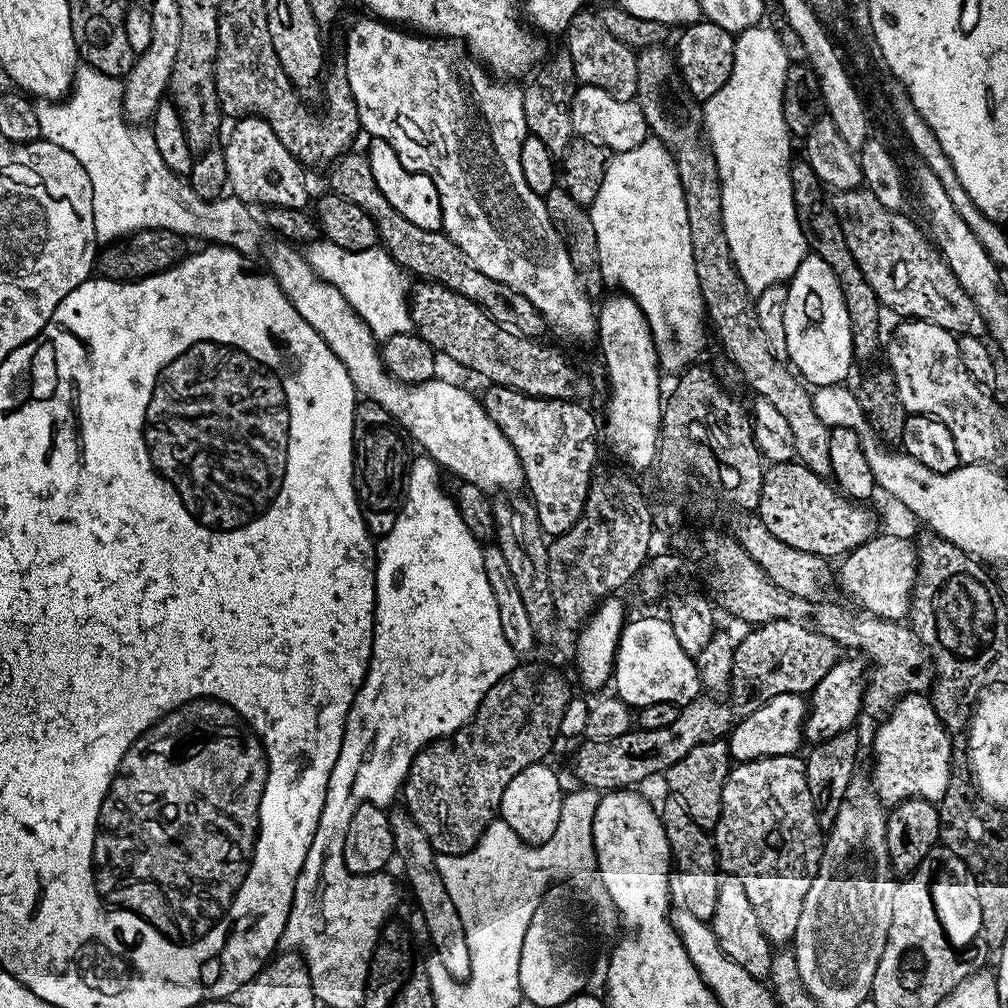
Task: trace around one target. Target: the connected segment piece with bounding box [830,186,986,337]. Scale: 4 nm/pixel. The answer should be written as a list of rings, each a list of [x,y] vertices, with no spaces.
[[[861,186],[853,188],[851,192],[838,192],[831,197],[830,203],[838,222],[842,226],[842,235],[846,238],[846,246],[850,246],[850,254],[854,254],[854,262],[858,262],[858,270],[862,270],[862,278],[870,282],[870,287],[874,289],[874,294],[878,294],[881,305],[892,312],[897,312],[897,317],[910,320],[929,320],[934,326],[942,326],[948,332],[959,334],[960,336],[985,335],[984,319],[982,314],[978,314],[978,306],[962,290],[958,278],[950,270],[950,266],[936,249],[925,229],[920,228],[911,220],[904,216],[903,211],[895,212],[886,210],[874,194],[870,194],[868,189]]]

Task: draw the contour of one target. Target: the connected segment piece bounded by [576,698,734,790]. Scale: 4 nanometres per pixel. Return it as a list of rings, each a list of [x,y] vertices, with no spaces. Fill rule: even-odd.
[[[697,698],[680,708],[678,718],[670,722],[670,726],[662,726],[662,730],[646,730],[637,727],[626,734],[618,734],[618,738],[610,738],[606,742],[584,740],[576,752],[576,776],[585,788],[597,790],[628,790],[640,786],[643,780],[651,776],[659,777],[667,772],[678,758],[690,754],[694,746],[702,746],[702,742],[714,742],[727,737],[734,727],[732,712],[716,698]]]

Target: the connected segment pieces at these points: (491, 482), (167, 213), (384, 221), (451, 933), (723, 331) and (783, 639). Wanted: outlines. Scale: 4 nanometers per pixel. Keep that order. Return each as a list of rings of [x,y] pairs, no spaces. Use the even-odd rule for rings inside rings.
[[[291,243],[280,245],[268,256],[267,271],[271,279],[284,291],[284,297],[292,303],[292,311],[302,314],[314,330],[334,350],[334,354],[346,366],[352,384],[363,399],[382,406],[399,422],[413,441],[421,444],[423,451],[431,456],[441,469],[453,472],[463,483],[473,484],[492,494],[497,490],[516,490],[524,484],[524,471],[514,446],[498,430],[489,418],[483,403],[476,400],[464,388],[448,380],[433,378],[421,384],[403,384],[394,378],[384,366],[380,348],[366,322],[342,298],[332,284],[326,283],[308,265],[307,259],[295,252]]]
[[[87,66],[77,67],[71,92],[59,102],[37,103],[36,113],[41,137],[54,142],[54,146],[62,146],[62,150],[70,150],[70,154],[82,162],[82,170],[90,174],[90,186],[94,190],[94,230],[101,245],[119,241],[147,228],[161,228],[177,232],[185,238],[197,236],[204,240],[200,242],[211,242],[236,252],[253,254],[259,250],[262,224],[257,217],[256,220],[252,217],[253,209],[231,194],[219,196],[217,200],[198,198],[188,183],[172,172],[166,162],[162,162],[162,154],[158,154],[151,131],[131,123],[124,115],[124,86],[117,77],[107,76]]]
[[[343,153],[331,165],[328,172],[331,186],[329,189],[335,195],[354,202],[370,214],[371,220],[375,222],[377,237],[381,245],[403,271],[410,274],[412,272],[426,282],[446,285],[450,291],[464,298],[470,298],[496,322],[511,328],[521,336],[539,339],[545,335],[544,332],[547,333],[548,327],[544,316],[525,295],[478,271],[466,258],[465,252],[442,230],[424,230],[410,222],[408,218],[402,217],[398,210],[390,206],[389,199],[382,194],[374,181],[373,168],[369,164],[367,155],[354,153]]]
[[[396,807],[388,812],[390,830],[394,834],[396,856],[404,863],[404,872],[408,875],[409,886],[412,887],[414,898],[412,900],[416,906],[422,908],[423,917],[426,918],[427,929],[430,930],[430,948],[436,951],[435,957],[439,964],[446,966],[446,970],[453,978],[463,982],[470,974],[470,946],[466,942],[464,923],[442,882],[440,872],[436,869],[437,853],[432,851],[426,834],[422,834],[422,826],[414,822],[407,808]]]
[[[664,46],[645,48],[637,55],[638,90],[635,101],[646,118],[649,133],[660,139],[676,160],[679,191],[687,212],[690,261],[701,288],[707,323],[711,331],[712,328],[716,331],[725,354],[736,363],[741,378],[756,391],[755,395],[770,402],[778,409],[778,414],[786,418],[794,434],[796,460],[814,474],[827,477],[830,473],[830,428],[815,414],[813,393],[806,387],[805,381],[776,356],[758,323],[753,293],[746,290],[746,282],[742,282],[742,274],[738,274],[732,261],[730,242],[726,242],[722,222],[722,186],[716,159],[706,143],[701,101],[688,93],[688,87],[676,67],[675,55],[666,49]]]
[[[775,620],[753,627],[746,638],[735,645],[731,687],[744,692],[743,711],[750,713],[778,698],[778,694],[798,696],[811,693],[812,688],[818,686],[822,678],[826,678],[837,659],[836,641],[806,626],[798,626],[798,622]]]

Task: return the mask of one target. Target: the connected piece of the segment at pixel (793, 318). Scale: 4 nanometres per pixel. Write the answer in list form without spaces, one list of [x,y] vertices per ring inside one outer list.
[[[815,254],[804,257],[798,270],[787,281],[785,332],[787,359],[809,385],[843,385],[854,365],[850,318],[834,270]]]

